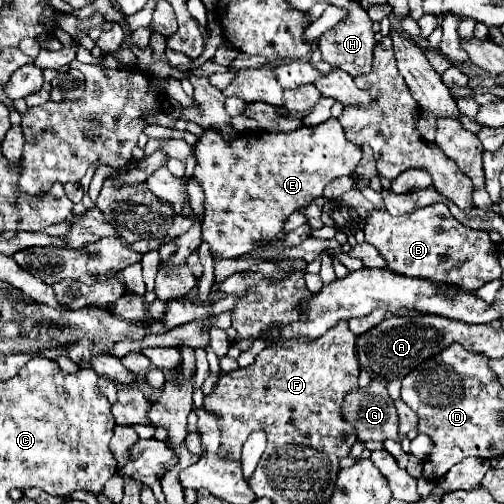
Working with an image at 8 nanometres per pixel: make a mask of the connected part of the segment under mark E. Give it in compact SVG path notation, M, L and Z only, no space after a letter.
M331 118L319 126L307 128L299 126L293 132L287 134L239 134L235 138L223 138L221 132L209 132L209 136L201 136L195 148L197 166L193 178L199 182L199 186L205 192L205 218L203 218L203 240L209 242L211 252L217 260L223 258L235 258L245 252L251 252L257 248L263 240L275 238L283 230L283 220L307 206L313 198L321 196L323 186L337 178L337 176L349 176L355 166L361 160L361 148L351 144L337 118Z

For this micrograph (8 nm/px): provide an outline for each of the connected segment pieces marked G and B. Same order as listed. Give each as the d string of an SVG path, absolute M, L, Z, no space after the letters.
M375 378L367 388L351 390L341 408L345 422L353 424L357 440L399 440L399 416L387 386Z
M431 204L403 216L371 210L363 230L365 240L381 252L387 268L397 274L447 282L463 290L477 290L501 276L497 244L491 242L485 230L473 230L455 220L445 204Z

